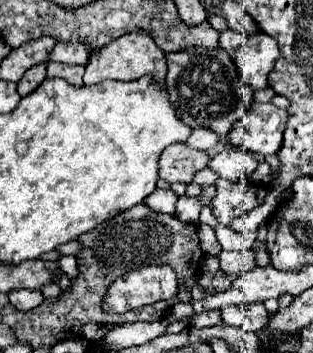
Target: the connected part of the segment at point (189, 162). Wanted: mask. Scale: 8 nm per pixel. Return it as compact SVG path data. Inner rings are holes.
M170 144L162 150L160 162L158 162L158 176L172 182L190 184L198 170L206 168L210 162L210 156L202 150L188 148L186 144Z

